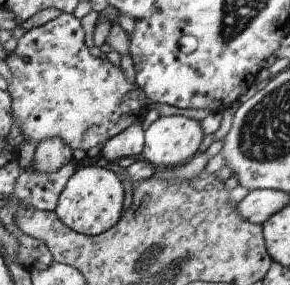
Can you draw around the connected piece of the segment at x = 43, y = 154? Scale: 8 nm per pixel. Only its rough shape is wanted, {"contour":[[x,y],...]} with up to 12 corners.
{"contour":[[56,136],[42,140],[34,171],[56,172],[73,159],[72,148]]}

